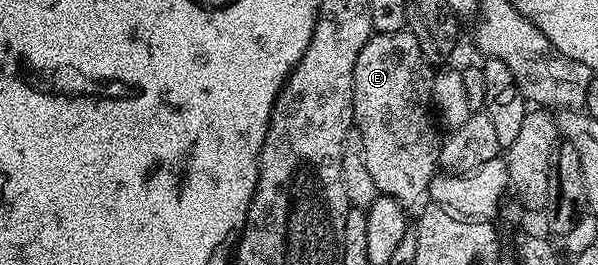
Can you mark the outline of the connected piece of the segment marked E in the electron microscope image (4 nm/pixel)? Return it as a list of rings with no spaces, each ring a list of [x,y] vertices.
[[[408,31],[374,33],[363,51],[359,51],[359,59],[355,59],[353,124],[363,139],[367,168],[371,170],[371,179],[375,179],[378,194],[393,197],[402,203],[424,198],[429,192],[430,183],[439,172],[438,126],[431,108],[434,72],[434,66],[419,47],[419,39],[415,39],[415,35]]]

